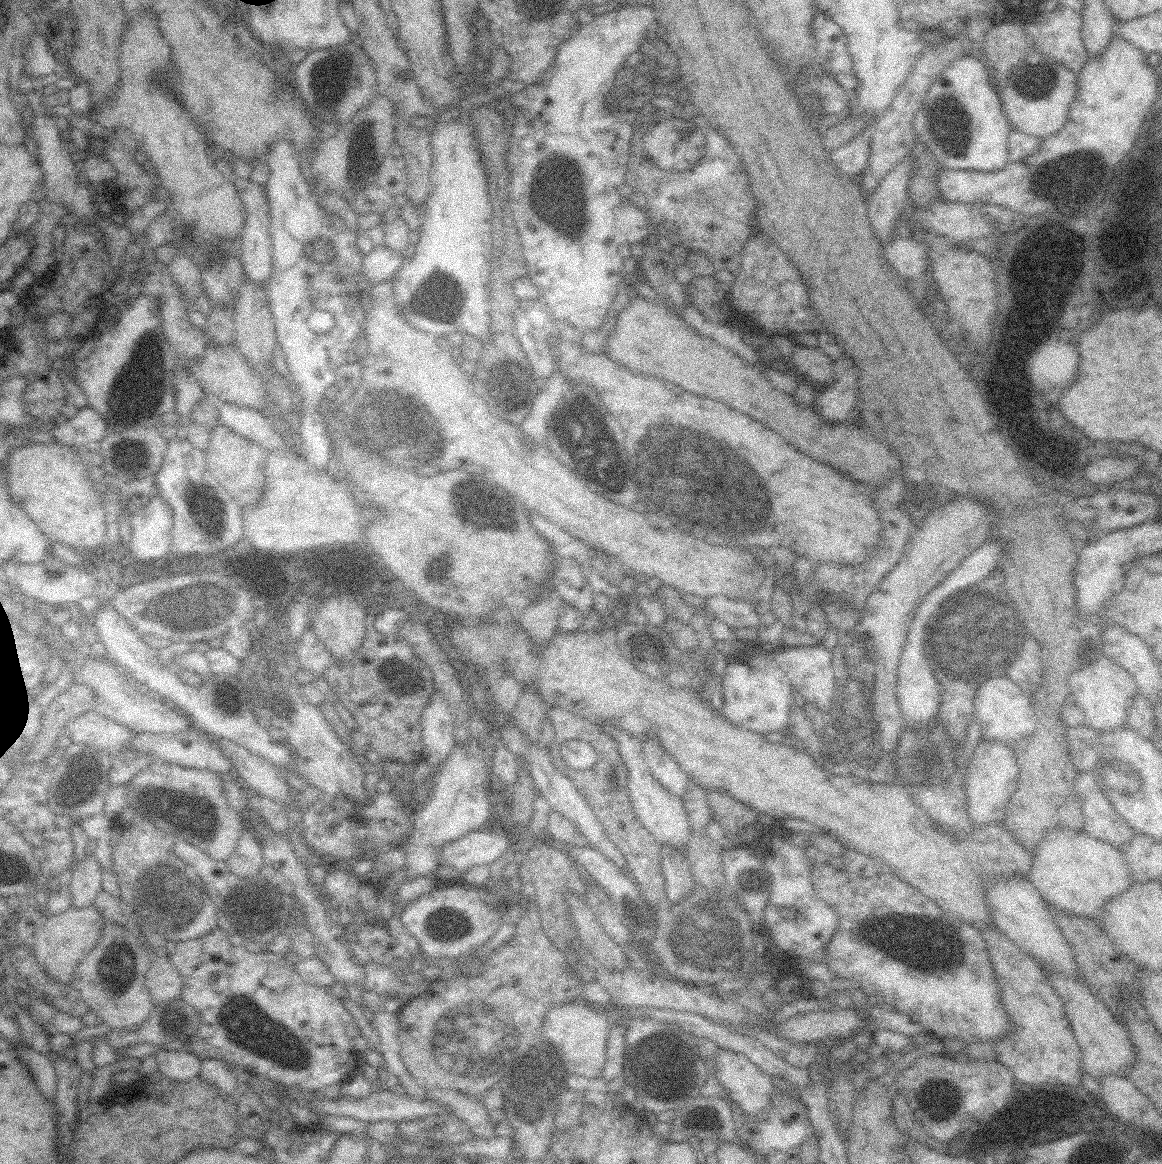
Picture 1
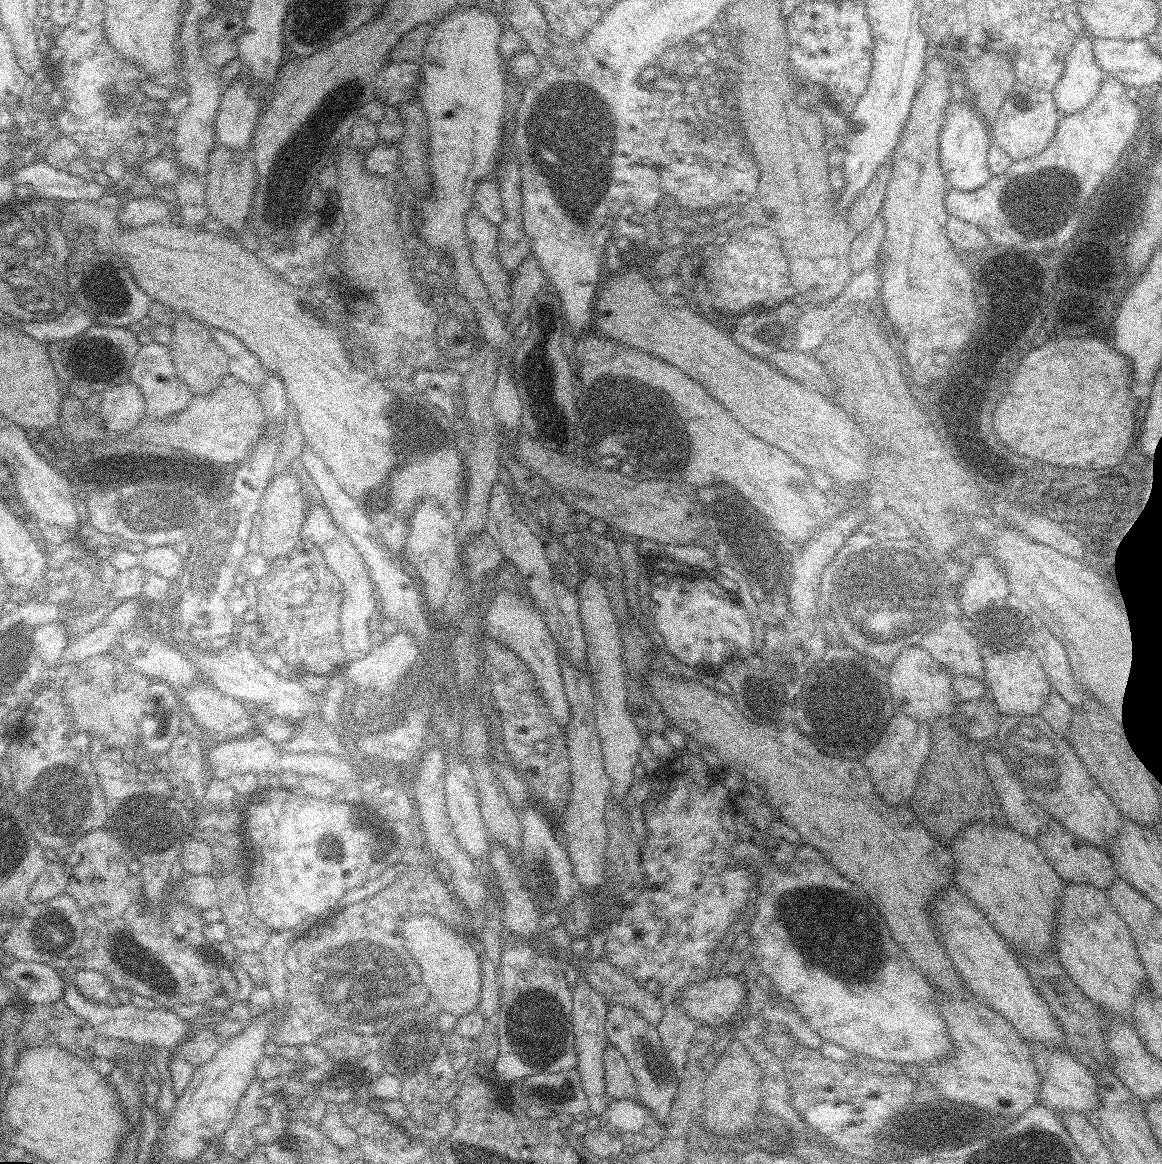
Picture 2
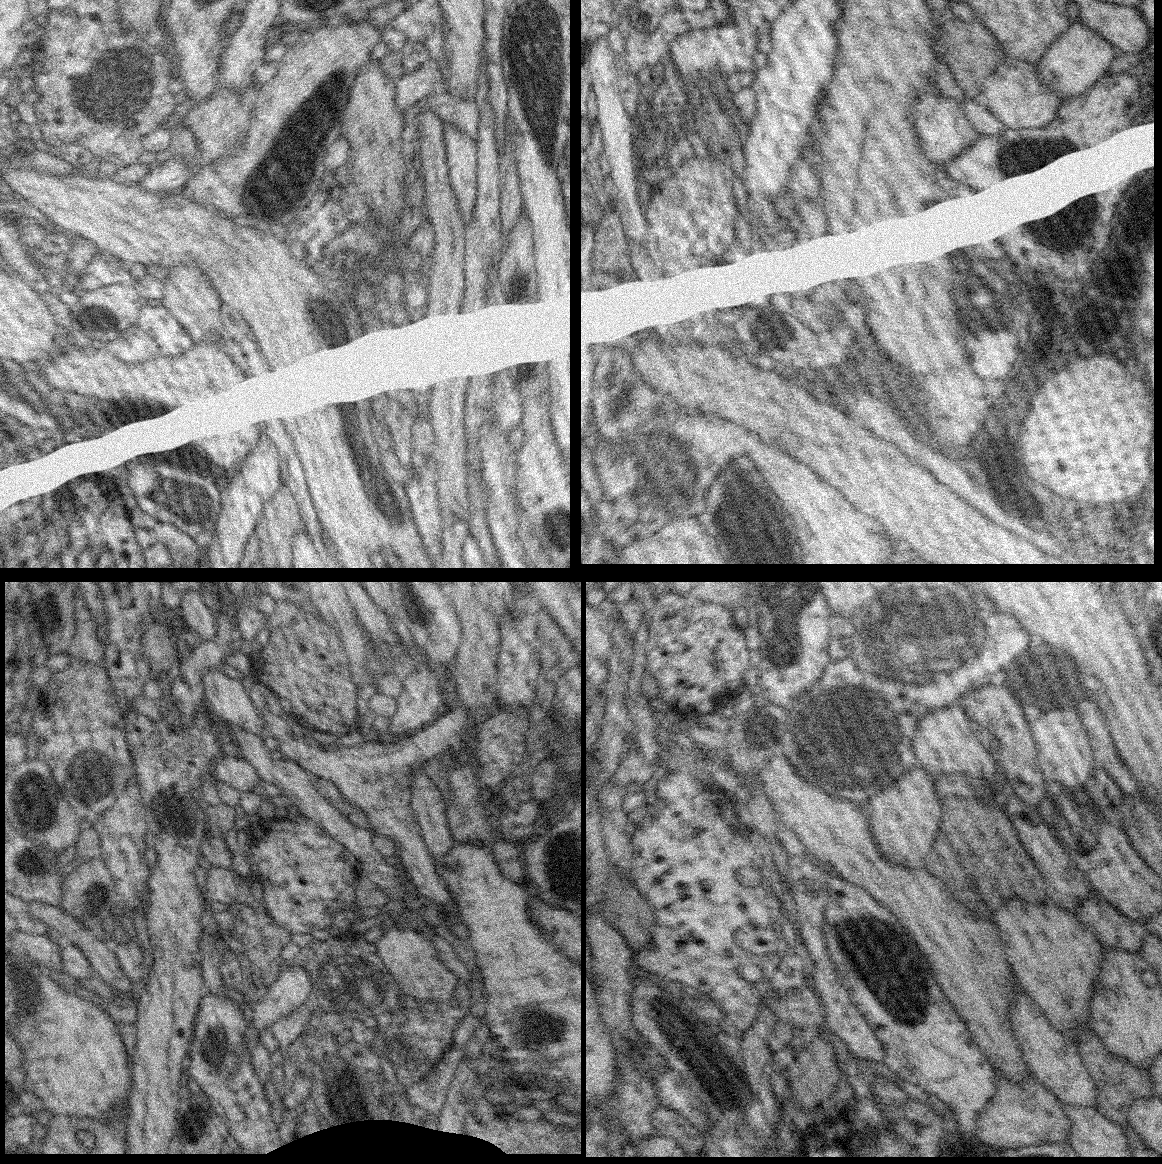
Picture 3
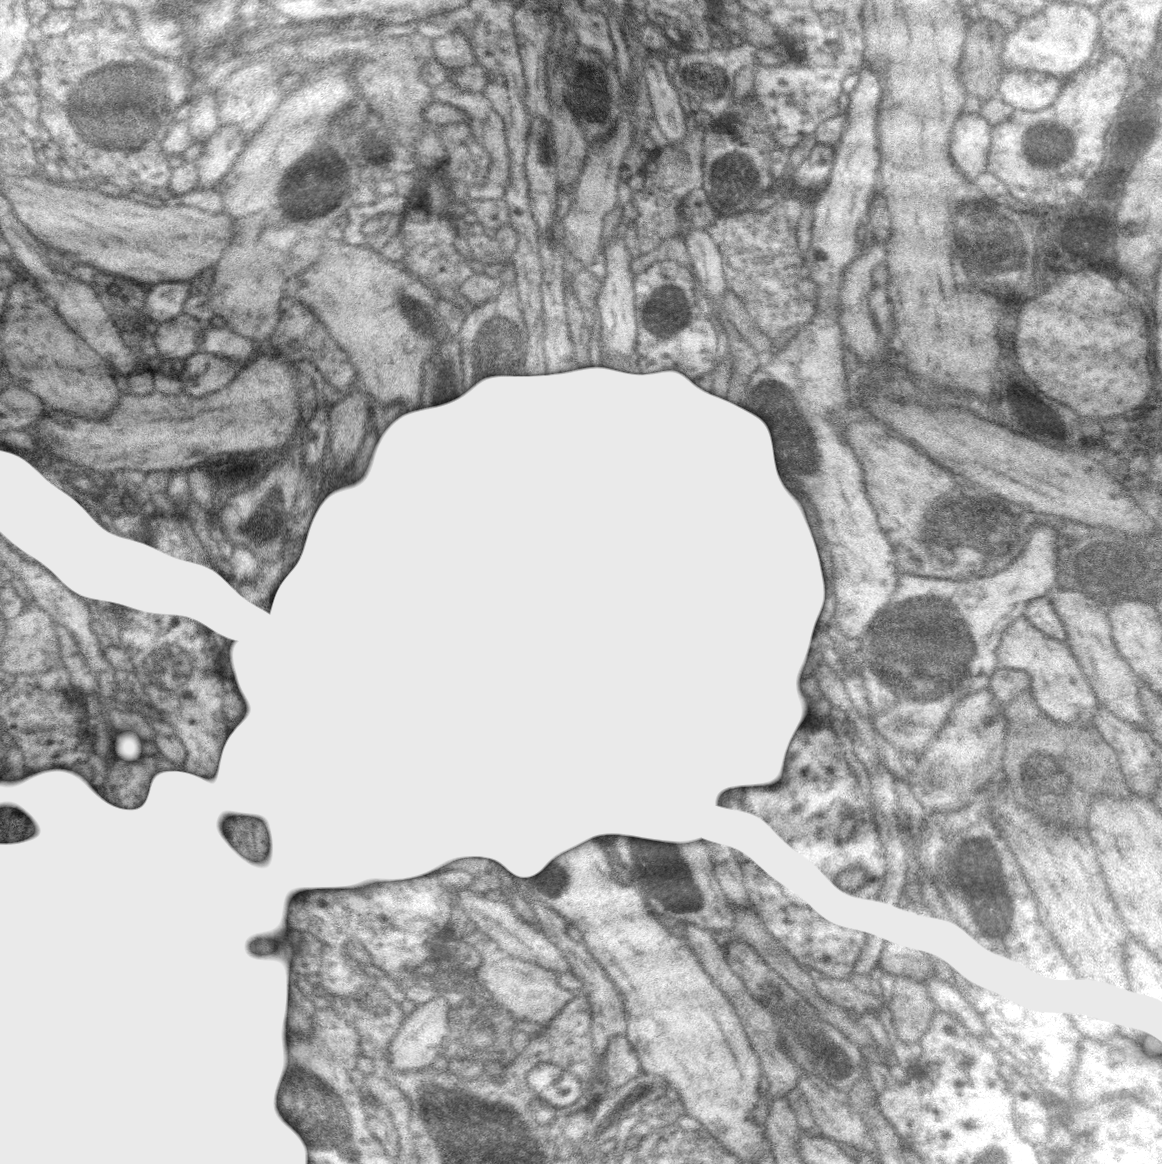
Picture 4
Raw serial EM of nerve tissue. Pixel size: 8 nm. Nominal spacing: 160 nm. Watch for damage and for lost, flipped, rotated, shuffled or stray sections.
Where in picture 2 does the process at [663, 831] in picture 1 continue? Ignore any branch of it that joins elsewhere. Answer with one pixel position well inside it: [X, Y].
[510, 619]

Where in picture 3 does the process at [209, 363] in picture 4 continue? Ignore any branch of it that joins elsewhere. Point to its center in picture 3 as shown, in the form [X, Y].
[136, 347]

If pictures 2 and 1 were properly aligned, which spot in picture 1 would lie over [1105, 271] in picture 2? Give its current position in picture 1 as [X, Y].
[1138, 247]

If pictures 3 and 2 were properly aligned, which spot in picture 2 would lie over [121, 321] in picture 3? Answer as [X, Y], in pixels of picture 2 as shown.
[120, 358]

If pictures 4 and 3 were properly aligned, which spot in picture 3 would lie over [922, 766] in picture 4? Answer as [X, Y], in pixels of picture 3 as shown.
[835, 851]

